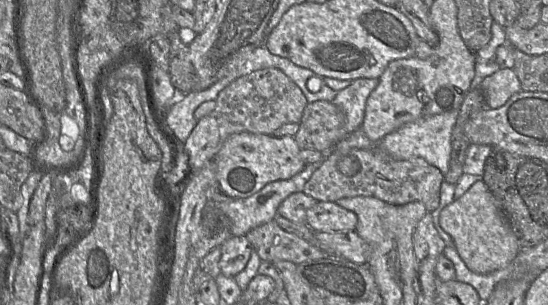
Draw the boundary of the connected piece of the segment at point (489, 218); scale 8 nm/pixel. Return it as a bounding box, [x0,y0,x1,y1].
[439,181,520,274]

